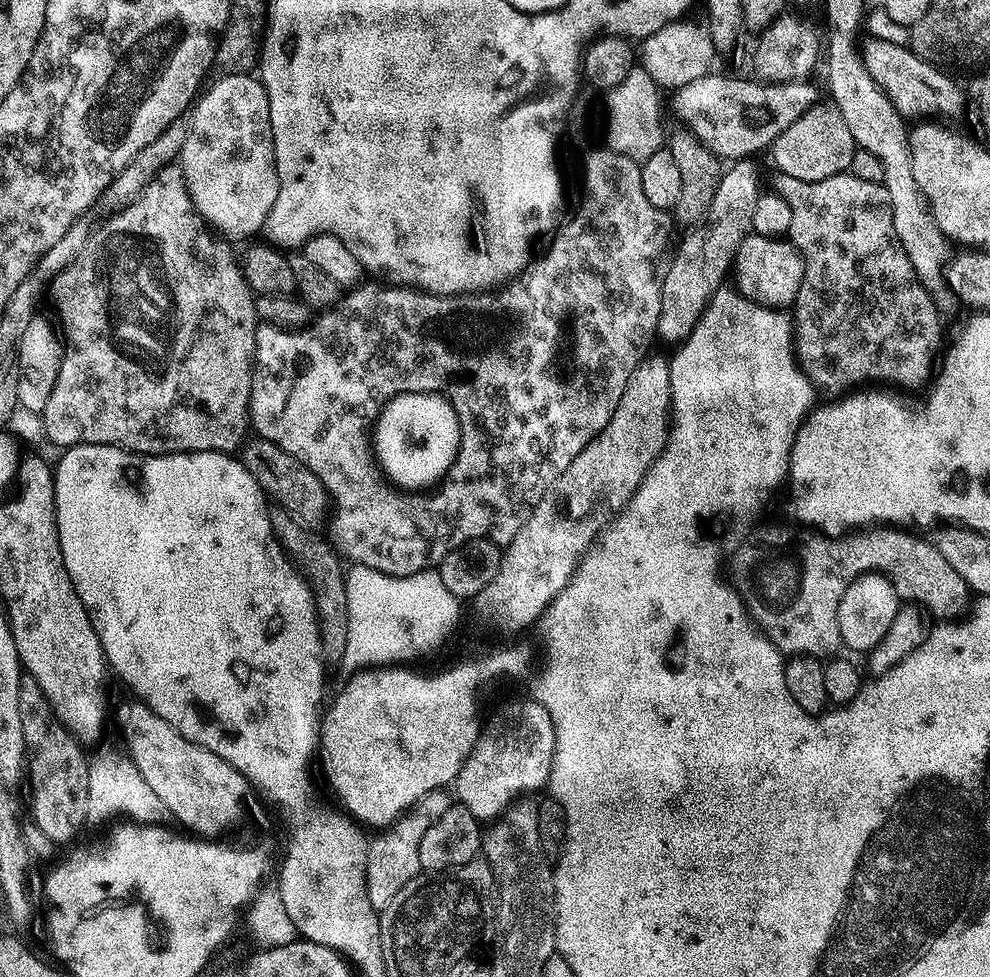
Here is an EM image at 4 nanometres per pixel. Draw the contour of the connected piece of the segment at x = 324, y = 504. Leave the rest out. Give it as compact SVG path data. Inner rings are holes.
M259 438L250 440L243 445L242 462L246 466L246 470L250 470L250 474L254 474L254 478L260 483L260 489L264 492L265 497L279 507L285 508L304 528L319 529L324 511L330 508L328 491L324 489L319 478L309 468L302 466L302 462L298 462L293 456L286 454L286 450L282 450L274 442Z

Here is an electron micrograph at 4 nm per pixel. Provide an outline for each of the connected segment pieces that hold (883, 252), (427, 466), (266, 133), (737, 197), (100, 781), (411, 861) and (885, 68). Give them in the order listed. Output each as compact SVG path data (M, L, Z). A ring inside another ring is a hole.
M851 174L822 178L821 181L799 181L798 178L785 175L781 175L779 179L778 195L784 199L786 206L790 206L790 230L787 239L795 248L800 249L800 256L804 259L804 280L800 283L796 303L790 309L792 346L796 363L799 364L806 379L811 382L813 389L817 393L825 392L828 395L825 397L840 398L861 386L879 385L876 384L879 380L889 380L894 387L905 388L908 392L922 387L928 379L931 381L934 376L934 365L942 352L942 347L940 348L940 316L942 316L942 312L936 307L936 301L922 286L918 274L914 274L914 266L894 230L890 194L884 183L866 182L866 178L858 178Z
M404 392L392 397L381 407L374 421L375 431L380 431L374 440L374 460L379 471L400 490L428 490L439 485L450 470L460 449L460 423L447 395L434 392Z
M252 74L221 75L219 79L208 93L205 91L195 101L191 109L186 142L178 157L178 167L184 174L184 184L188 187L192 205L221 237L252 236L263 229L274 206L274 198L278 198L280 185L274 158L268 95L263 83Z
M751 159L737 160L731 165L732 168L723 173L718 182L718 190L714 190L714 202L708 207L707 222L693 227L684 236L680 249L671 257L670 263L665 267L662 277L662 310L658 314L658 326L656 327L657 337L662 341L676 340L683 342L694 330L694 326L700 321L705 306L712 296L725 283L724 275L729 275L736 259L736 251L752 232L752 219L754 218L754 204L762 194L762 188L756 185L756 168L752 165Z
M123 755L120 756L100 756L97 760L93 759L88 766L88 789L86 790L86 806L88 807L88 824L108 824L111 820L119 821L123 818L125 821L138 824L158 824L168 826L173 823L170 810L166 810L166 802L162 802L162 798L158 798L158 794L154 794L154 789L146 782L146 778L142 778L142 774L138 774L138 766L134 766L134 762Z
M433 790L424 793L391 827L381 831L377 835L380 836L377 840L373 839L369 843L368 861L366 862L366 894L377 910L388 904L390 898L394 898L394 894L398 894L398 890L406 886L406 882L421 875L418 846L422 846L422 834L426 834L426 830L430 830L435 820L442 814L446 814L446 810L454 803L453 797L449 793L448 797L444 792L447 791Z
M868 38L865 41L862 44L862 59L866 70L876 85L888 95L901 116L912 122L924 122L929 118L956 116L963 110L964 92L948 77L951 75L947 71L926 63L911 47L889 40Z

